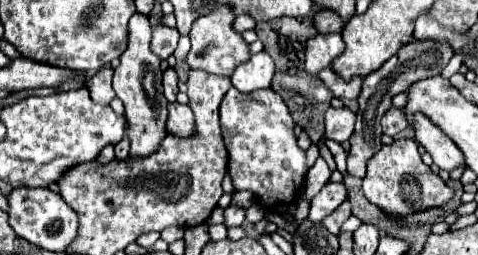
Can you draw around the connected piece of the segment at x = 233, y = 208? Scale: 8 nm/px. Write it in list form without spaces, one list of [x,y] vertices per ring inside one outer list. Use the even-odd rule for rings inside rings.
[[[230,204],[226,210],[224,210],[224,216],[226,216],[226,226],[232,228],[232,226],[240,226],[246,218],[246,210],[236,206],[236,204]]]

